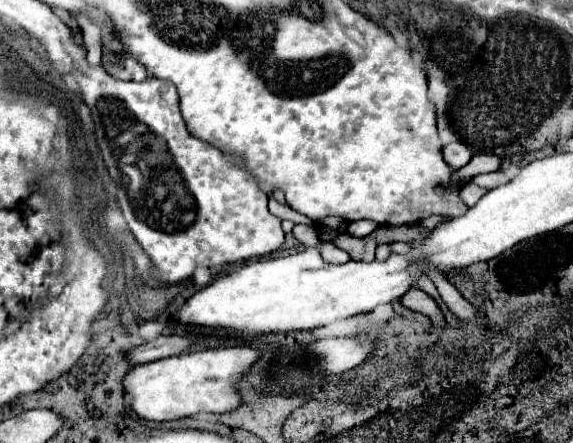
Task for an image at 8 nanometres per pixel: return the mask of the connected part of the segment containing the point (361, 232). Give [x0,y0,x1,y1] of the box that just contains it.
[347,221,379,237]

